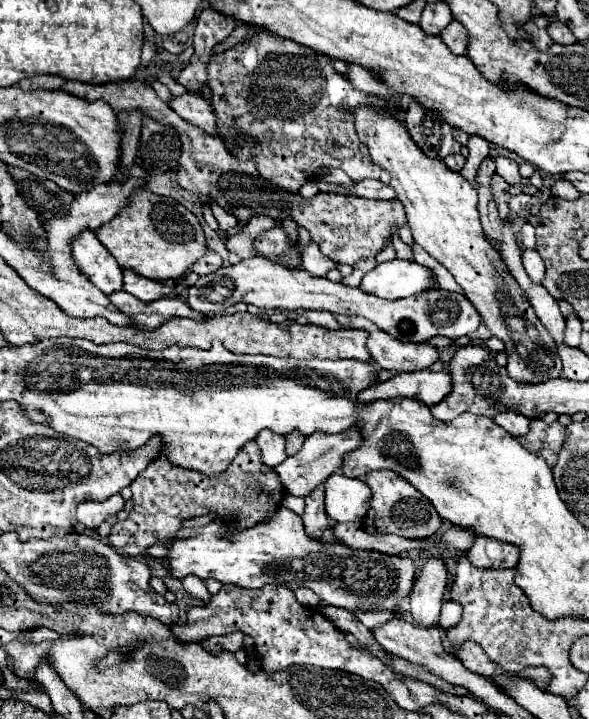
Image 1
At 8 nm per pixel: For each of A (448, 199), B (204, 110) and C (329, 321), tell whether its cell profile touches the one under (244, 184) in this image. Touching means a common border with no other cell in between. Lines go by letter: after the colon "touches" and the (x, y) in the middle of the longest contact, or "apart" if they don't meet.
A: touches (402, 208)
B: touches (192, 123)
C: apart

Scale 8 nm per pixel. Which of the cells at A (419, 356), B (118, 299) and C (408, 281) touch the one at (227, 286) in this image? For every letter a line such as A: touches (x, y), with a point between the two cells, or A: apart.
A: touches (395, 337)
B: touches (193, 308)
C: touches (392, 299)

